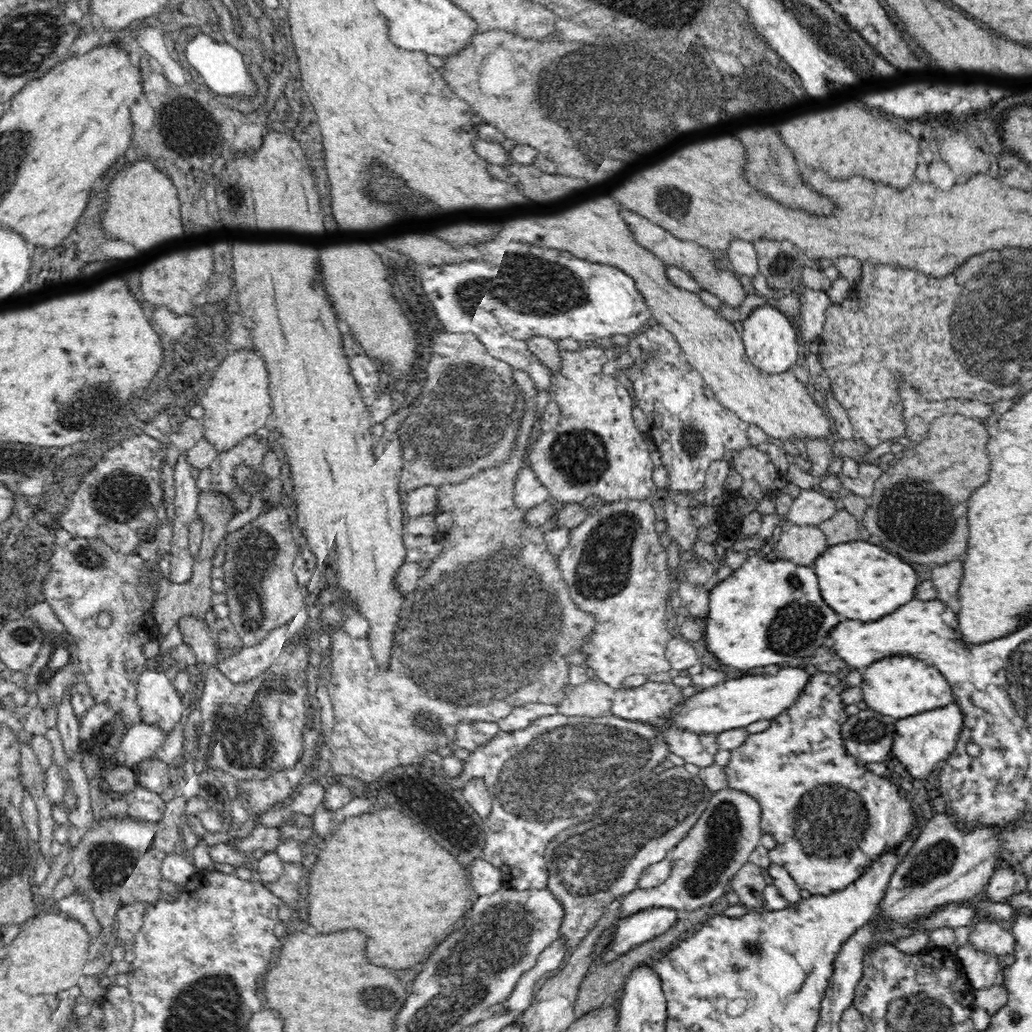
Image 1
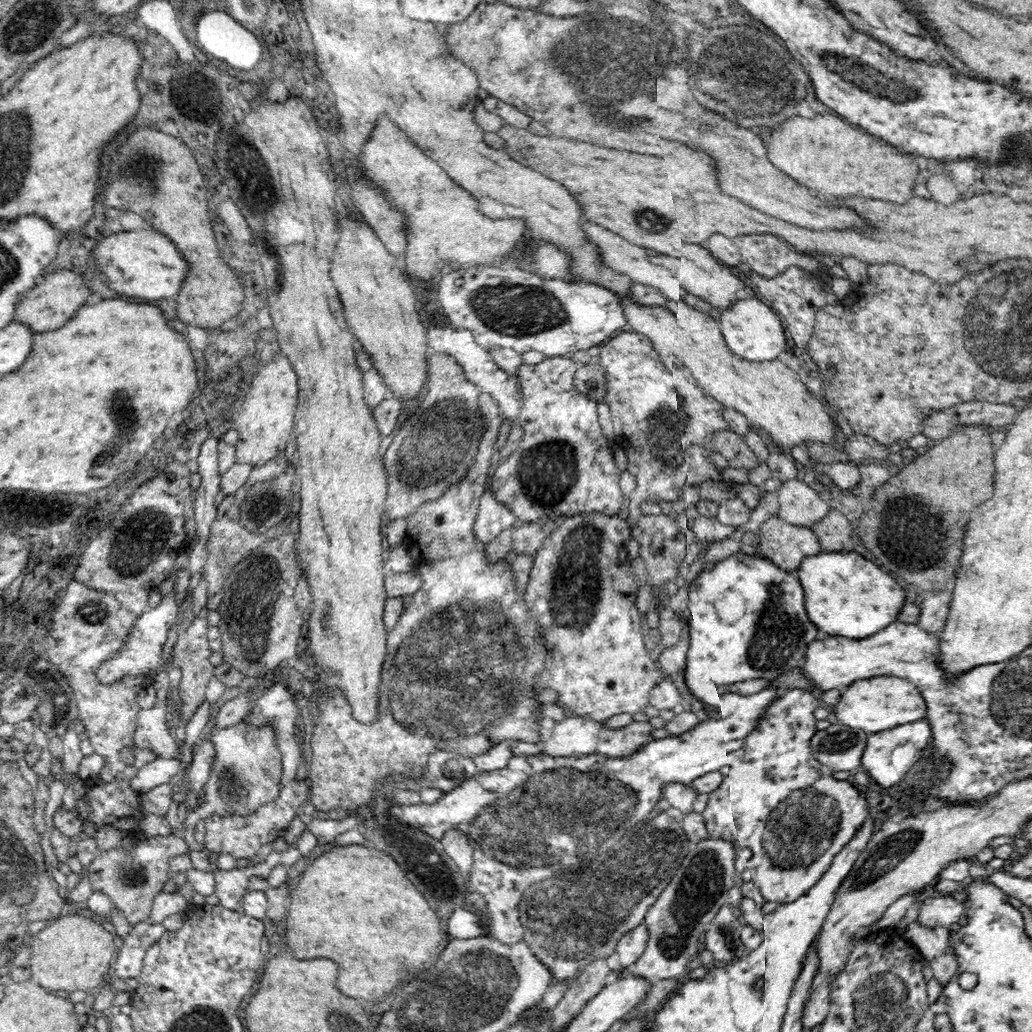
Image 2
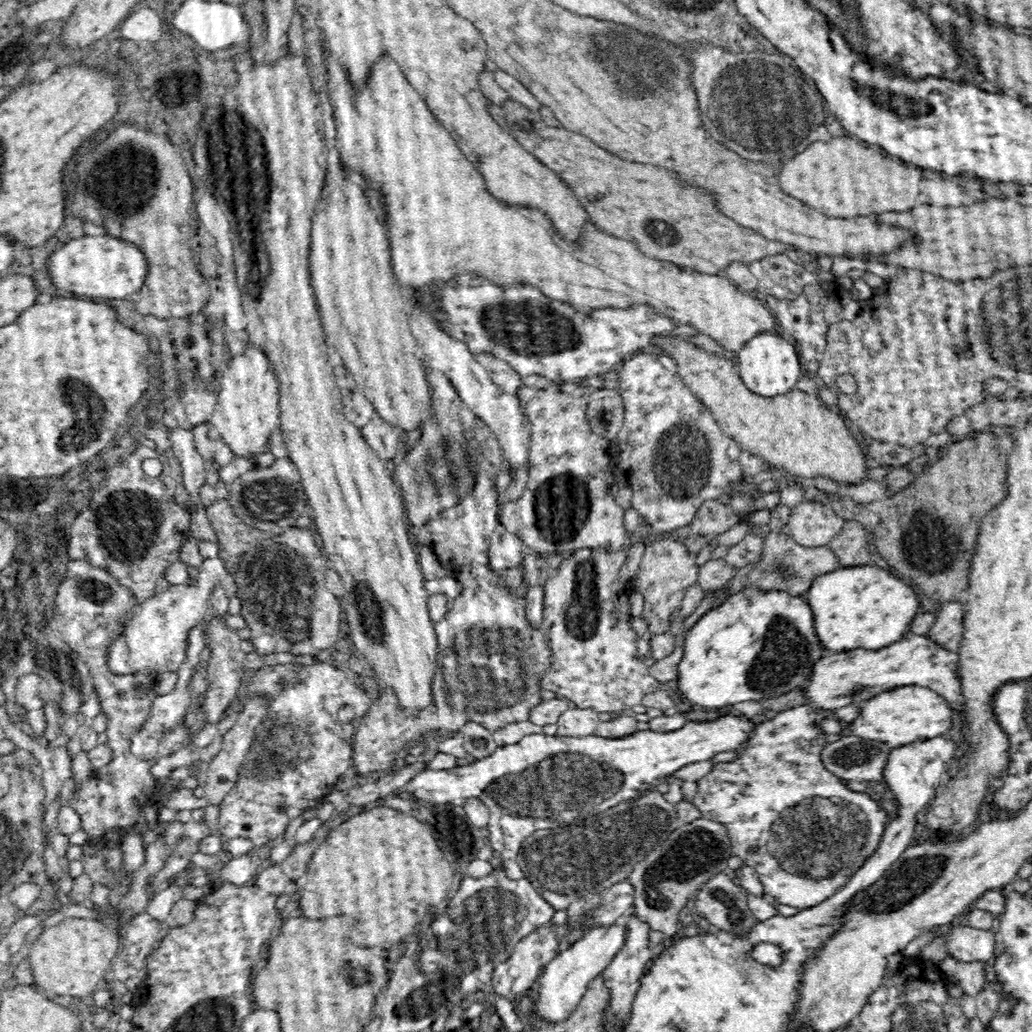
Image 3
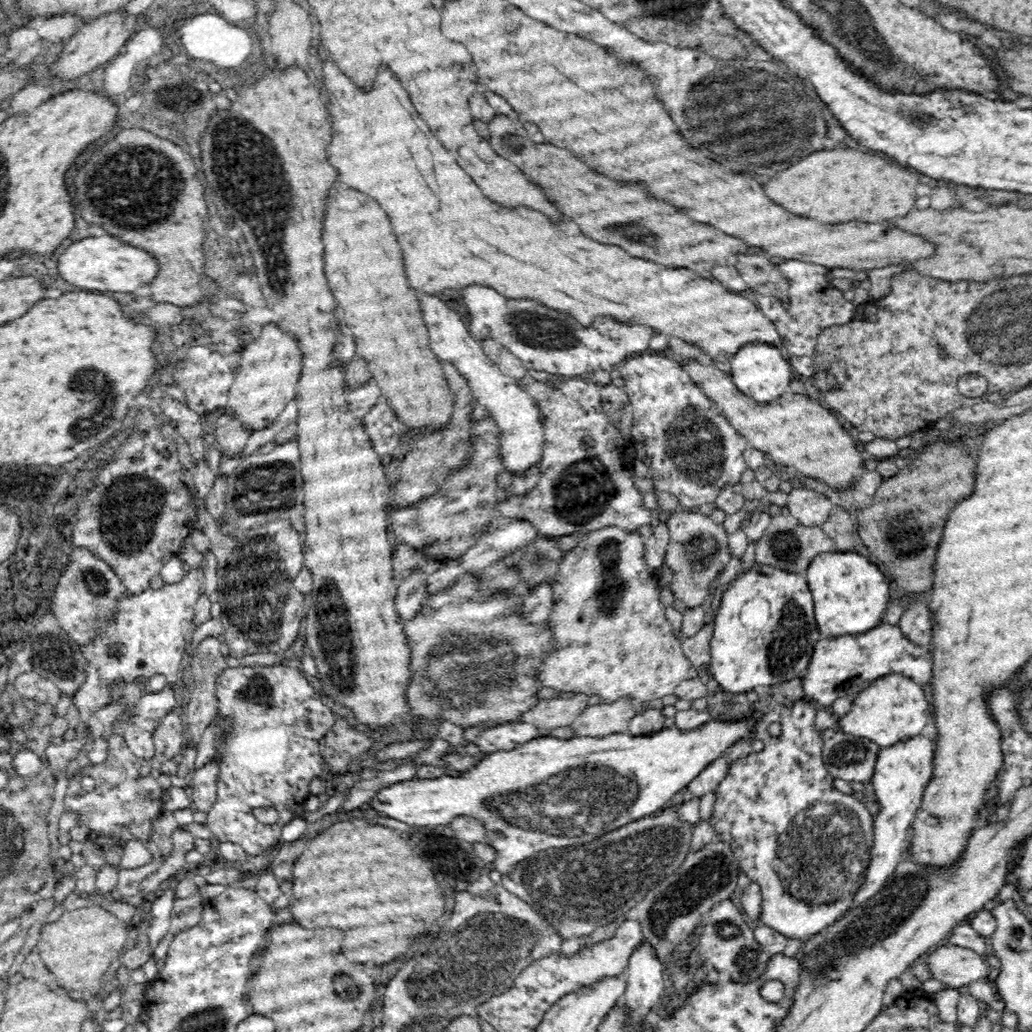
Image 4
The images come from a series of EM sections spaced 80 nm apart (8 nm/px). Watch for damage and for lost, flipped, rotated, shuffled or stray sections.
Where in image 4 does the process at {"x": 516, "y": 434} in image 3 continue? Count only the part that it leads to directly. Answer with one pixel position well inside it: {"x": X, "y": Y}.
{"x": 448, "y": 335}

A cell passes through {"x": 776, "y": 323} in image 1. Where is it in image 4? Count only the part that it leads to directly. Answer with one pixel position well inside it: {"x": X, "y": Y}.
{"x": 760, "y": 371}

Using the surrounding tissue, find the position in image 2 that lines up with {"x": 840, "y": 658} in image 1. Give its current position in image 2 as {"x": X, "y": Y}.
{"x": 821, "y": 674}

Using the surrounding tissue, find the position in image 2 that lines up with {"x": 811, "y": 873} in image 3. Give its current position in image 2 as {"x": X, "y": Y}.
{"x": 795, "y": 870}

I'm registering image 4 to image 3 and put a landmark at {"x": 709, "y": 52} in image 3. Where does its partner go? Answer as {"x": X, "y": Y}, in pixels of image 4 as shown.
{"x": 687, "y": 60}

